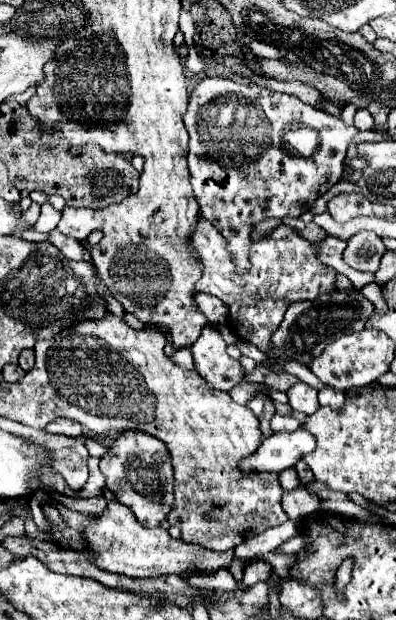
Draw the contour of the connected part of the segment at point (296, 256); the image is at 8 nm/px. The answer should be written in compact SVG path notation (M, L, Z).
M200 218L190 244L198 252L200 266L204 270L198 282L198 292L220 298L228 306L230 318L238 334L242 334L246 342L254 344L262 352L268 352L268 344L272 344L270 338L280 326L284 312L292 302L314 300L316 286L320 286L320 294L328 294L328 288L330 292L334 290L336 270L324 266L318 260L312 242L300 238L294 228L288 228L282 222L266 240L252 242L249 251L252 270L244 276L234 274L234 264L226 250L226 240L206 218Z

